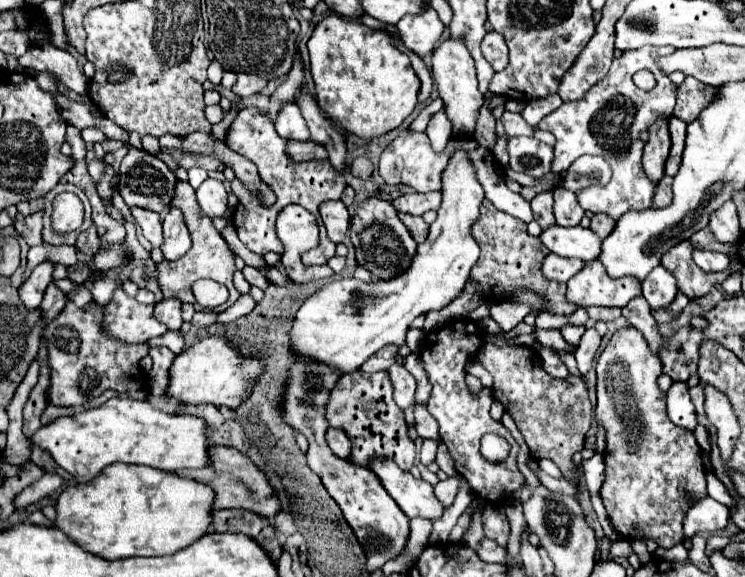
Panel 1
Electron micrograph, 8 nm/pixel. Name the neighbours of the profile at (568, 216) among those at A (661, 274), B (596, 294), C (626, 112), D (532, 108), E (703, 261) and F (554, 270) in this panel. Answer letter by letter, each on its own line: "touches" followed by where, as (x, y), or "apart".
A: apart
B: apart
C: touches (579, 203)
D: apart
E: apart
F: apart

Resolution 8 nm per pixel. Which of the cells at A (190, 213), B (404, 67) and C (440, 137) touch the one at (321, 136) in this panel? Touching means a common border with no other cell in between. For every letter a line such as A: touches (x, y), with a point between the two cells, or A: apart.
A: apart
B: touches (323, 112)
C: apart

